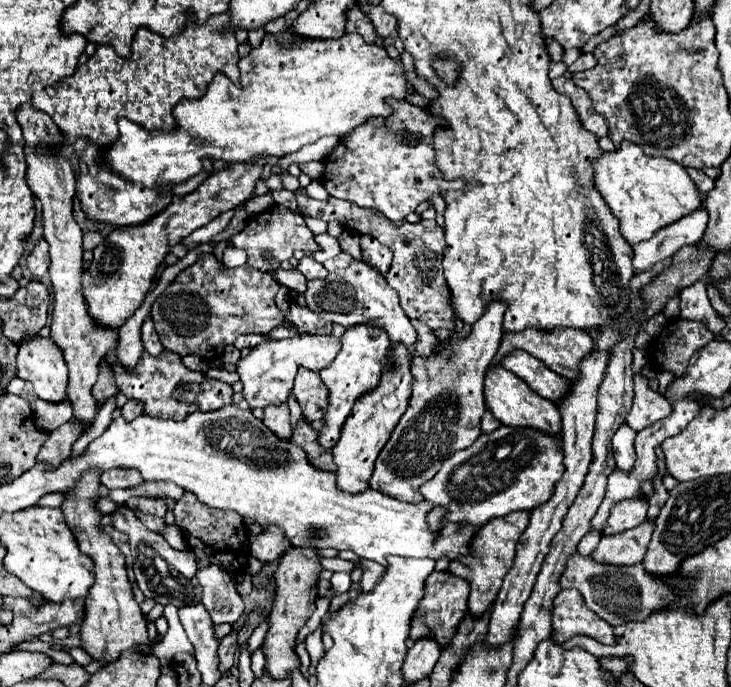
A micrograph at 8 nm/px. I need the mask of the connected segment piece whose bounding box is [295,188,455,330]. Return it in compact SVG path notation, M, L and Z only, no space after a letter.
M299 188L295 192L299 212L309 218L319 218L325 222L337 220L341 226L355 230L359 234L371 234L381 244L391 248L393 252L393 264L391 272L387 272L385 280L397 290L401 298L401 308L411 320L421 320L429 328L447 328L453 330L453 308L451 308L451 290L447 288L447 280L443 276L441 268L441 254L445 248L445 232L435 220L421 220L417 224L411 224L407 220L399 220L395 224L393 220L387 220L385 216L379 216L379 212L371 212L369 208L359 208L357 204L351 204L347 200L329 198L329 200L315 200L307 194L305 188Z

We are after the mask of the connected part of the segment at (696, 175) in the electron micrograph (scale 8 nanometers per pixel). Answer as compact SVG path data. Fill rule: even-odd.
M687 168L687 172L689 172L689 176L693 178L693 182L695 182L695 186L697 186L697 190L701 192L701 194L707 194L715 184L713 184L713 180L703 172L703 170L695 170L695 168Z

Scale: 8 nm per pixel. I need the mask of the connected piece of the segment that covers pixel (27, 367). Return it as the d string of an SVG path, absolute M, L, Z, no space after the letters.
M47 336L23 338L19 342L17 374L33 384L39 398L47 402L61 402L67 398L67 364L59 346Z

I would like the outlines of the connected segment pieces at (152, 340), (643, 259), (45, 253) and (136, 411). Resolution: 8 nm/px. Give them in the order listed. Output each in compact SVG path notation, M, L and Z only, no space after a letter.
M145 318L143 322L143 328L141 328L141 334L143 334L143 344L145 344L145 350L151 354L151 356L161 356L163 354L163 344L153 328L153 320L151 318Z
M705 206L699 208L699 212L691 212L691 216L685 216L683 220L677 220L675 224L669 224L667 228L661 228L655 232L655 236L643 244L633 246L633 268L635 272L649 270L655 262L665 260L673 256L679 248L687 244L697 244L703 236L703 230L709 222Z
M41 238L35 244L31 254L27 256L27 268L37 278L43 278L49 272L49 244L47 244L47 240Z
M129 400L123 408L121 408L121 414L125 420L133 420L137 418L139 414L143 414L143 404L139 404L137 400Z

